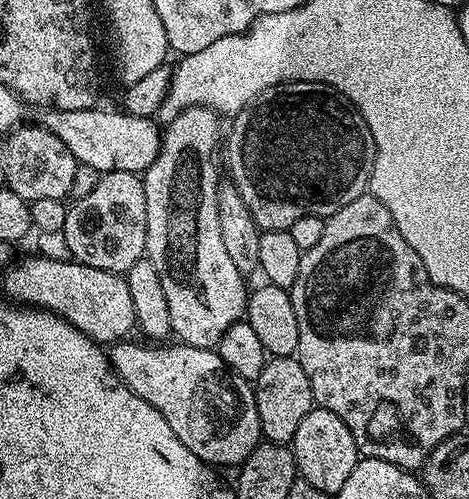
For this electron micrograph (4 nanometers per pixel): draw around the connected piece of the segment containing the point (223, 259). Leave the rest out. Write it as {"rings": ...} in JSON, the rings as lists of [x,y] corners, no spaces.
{"rings":[[[201,105],[182,109],[170,125],[164,126],[159,155],[155,155],[155,163],[143,174],[147,195],[147,260],[159,271],[159,283],[163,283],[163,295],[167,295],[172,336],[180,344],[195,349],[216,350],[229,328],[245,317],[247,304],[246,278],[239,267],[235,267],[231,255],[227,255],[223,231],[219,231],[217,188],[223,184],[223,165],[217,162],[217,144],[223,141],[221,121],[212,109],[204,109]]]}

